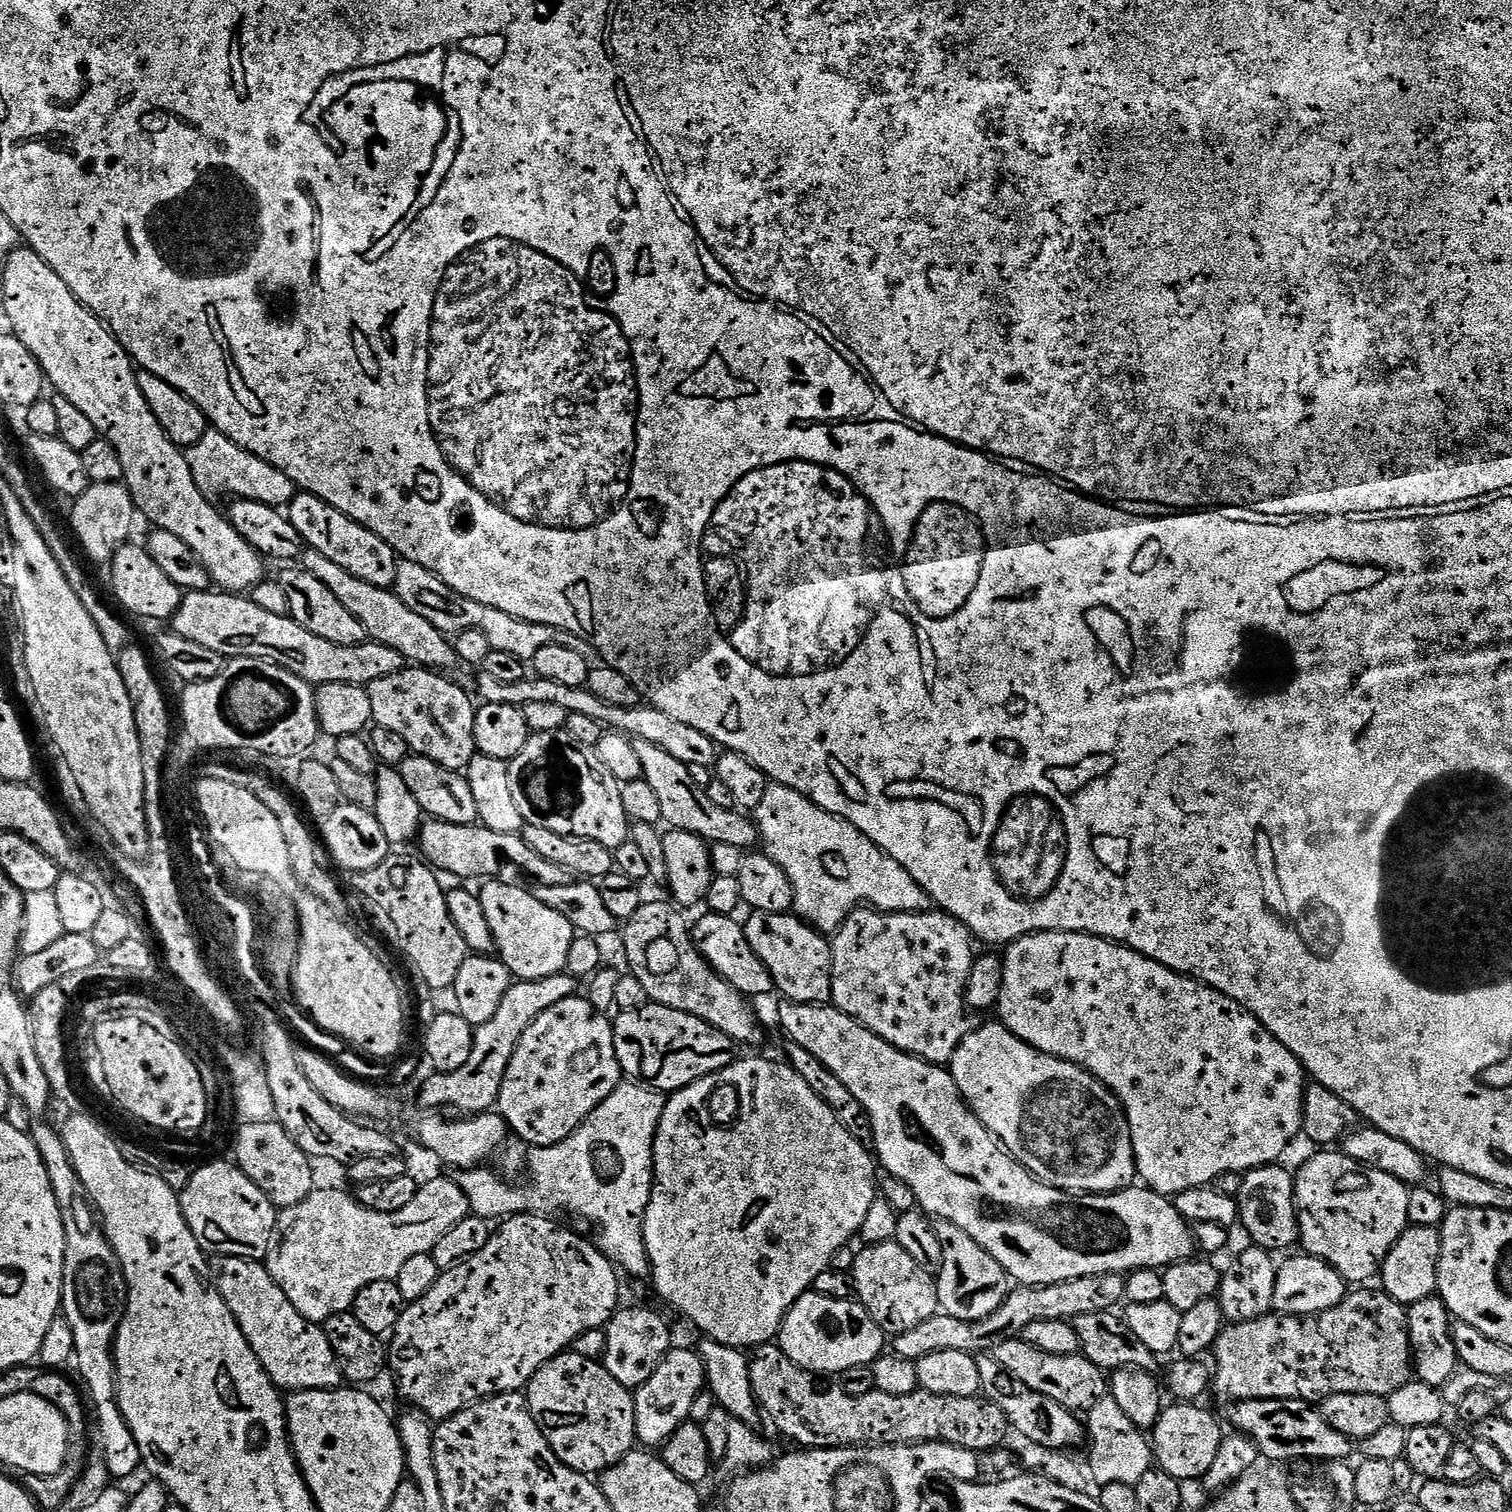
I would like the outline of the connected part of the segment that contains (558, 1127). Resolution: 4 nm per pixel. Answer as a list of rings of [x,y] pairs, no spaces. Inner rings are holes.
[[[577,994],[550,1006],[550,1010],[530,1022],[506,1066],[496,1099],[498,1115],[506,1121],[513,1137],[525,1140],[532,1148],[554,1146],[562,1138],[570,1138],[585,1118],[614,1094],[622,1082],[622,1073],[614,1050],[613,1021],[608,1019],[605,1013],[594,1010],[583,995]]]

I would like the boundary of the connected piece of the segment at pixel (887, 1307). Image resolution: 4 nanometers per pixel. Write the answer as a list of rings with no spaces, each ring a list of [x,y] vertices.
[[[869,1244],[859,1250],[861,1252],[850,1267],[852,1285],[856,1288],[855,1299],[881,1330],[886,1334],[905,1332],[937,1315],[940,1299],[935,1275],[922,1270],[900,1244]]]

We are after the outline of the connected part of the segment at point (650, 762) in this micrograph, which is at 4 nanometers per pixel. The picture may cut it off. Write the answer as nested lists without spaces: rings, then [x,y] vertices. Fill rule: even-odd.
[[[632,740],[634,754],[638,754],[638,762],[642,764],[642,779],[653,788],[659,804],[662,806],[662,821],[669,829],[678,832],[689,832],[702,838],[709,845],[726,842],[730,846],[738,846],[745,850],[757,847],[758,833],[751,815],[735,808],[719,808],[710,802],[707,791],[699,788],[690,778],[687,764],[678,762],[678,758],[666,754],[660,746],[645,740]]]

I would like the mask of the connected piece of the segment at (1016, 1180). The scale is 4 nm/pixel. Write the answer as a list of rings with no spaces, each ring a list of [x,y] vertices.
[[[784,1002],[781,1005],[780,1024],[784,1027],[785,1034],[789,1036],[787,1039],[799,1048],[805,1048],[810,1054],[814,1054],[814,1058],[818,1058],[818,1062],[822,1062],[822,1066],[826,1066],[830,1070],[830,1074],[835,1074],[845,1084],[846,1090],[850,1090],[850,1094],[854,1094],[854,1098],[858,1098],[858,1102],[862,1102],[862,1106],[870,1118],[870,1126],[874,1130],[872,1144],[879,1167],[883,1171],[885,1168],[886,1171],[884,1172],[889,1177],[904,1183],[913,1191],[919,1211],[923,1212],[925,1216],[933,1221],[945,1220],[954,1226],[958,1226],[958,1230],[966,1230],[966,1234],[970,1234],[970,1238],[974,1238],[974,1242],[978,1242],[978,1246],[982,1246],[982,1250],[986,1250],[1008,1271],[1009,1277],[1017,1285],[1057,1284],[1074,1278],[1086,1278],[1094,1274],[1110,1274],[1111,1272],[1127,1274],[1137,1272],[1139,1268],[1163,1270],[1168,1265],[1176,1264],[1180,1260],[1193,1259],[1194,1253],[1197,1251],[1193,1229],[1187,1220],[1180,1217],[1175,1203],[1169,1197],[1159,1196],[1157,1192],[1152,1191],[1147,1186],[1139,1186],[1140,1188],[1129,1186],[1111,1194],[1073,1194],[1051,1188],[1049,1184],[1043,1184],[1041,1180],[1037,1180],[1036,1177],[1026,1171],[1008,1153],[1008,1149],[992,1135],[992,1131],[972,1113],[972,1109],[968,1107],[968,1103],[958,1090],[951,1071],[947,1067],[920,1060],[917,1056],[911,1056],[909,1052],[903,1052],[894,1046],[890,1046],[890,1042],[878,1038],[869,1028],[863,1028],[858,1021],[850,1018],[846,1013],[838,1011],[834,1006],[793,1004],[791,1002]]]

